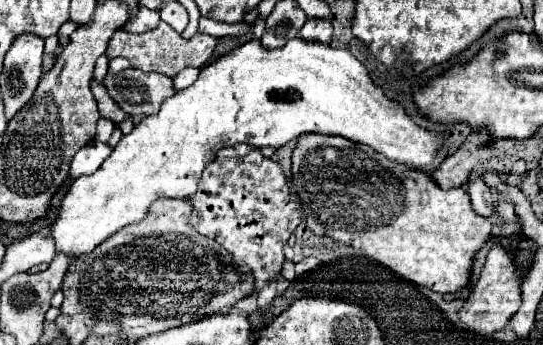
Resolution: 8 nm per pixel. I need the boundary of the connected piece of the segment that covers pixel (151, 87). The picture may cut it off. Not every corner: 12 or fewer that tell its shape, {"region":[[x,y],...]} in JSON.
{"region":[[133,67],[103,87],[129,115],[153,115],[175,93],[171,77]]}

